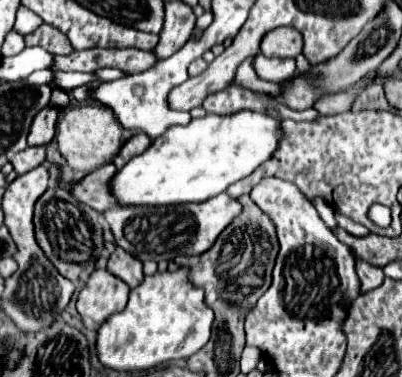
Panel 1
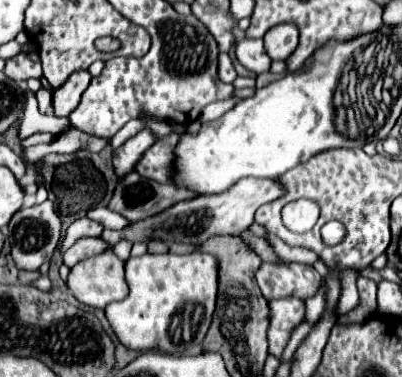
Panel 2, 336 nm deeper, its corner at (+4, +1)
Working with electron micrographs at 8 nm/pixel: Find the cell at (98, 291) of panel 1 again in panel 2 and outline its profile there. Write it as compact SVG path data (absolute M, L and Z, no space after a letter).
M107 249L91 259L79 261L69 273L67 287L81 303L105 309L111 301L121 301L129 293L125 263L113 249Z

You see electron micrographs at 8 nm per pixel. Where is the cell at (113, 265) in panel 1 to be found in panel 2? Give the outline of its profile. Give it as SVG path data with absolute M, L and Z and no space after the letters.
M87 237L87 239L79 239L75 241L75 245L71 249L65 251L63 255L63 261L67 267L73 267L75 263L91 257L91 255L97 255L101 251L107 249L107 243L103 239L93 239L93 237Z

